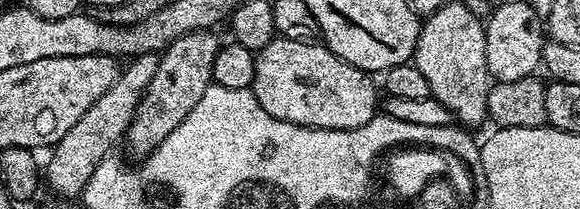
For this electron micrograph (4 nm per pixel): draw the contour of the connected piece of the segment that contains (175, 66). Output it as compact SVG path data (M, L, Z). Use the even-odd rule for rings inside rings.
M213 30L187 32L165 47L158 59L155 80L151 80L146 88L141 103L133 113L133 122L125 133L124 141L129 142L130 152L137 157L134 159L148 158L153 149L163 144L163 140L167 140L167 136L171 136L171 132L175 132L175 128L187 120L187 112L191 112L191 108L203 100L203 92L207 92L213 82L215 56L223 45L222 39L217 39L215 35Z

